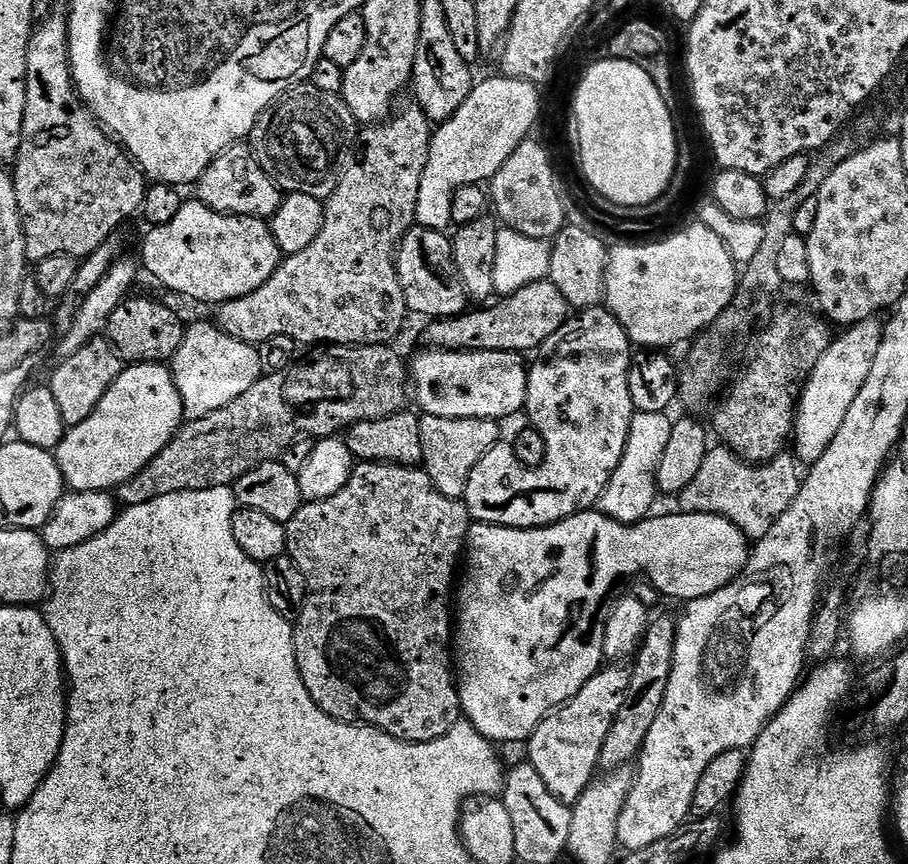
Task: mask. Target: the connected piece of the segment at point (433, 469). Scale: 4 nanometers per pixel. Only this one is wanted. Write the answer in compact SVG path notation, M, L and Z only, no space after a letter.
M428 414L420 418L420 438L423 450L422 466L435 489L441 494L463 499L467 480L480 458L499 441L501 425L495 420L443 419Z

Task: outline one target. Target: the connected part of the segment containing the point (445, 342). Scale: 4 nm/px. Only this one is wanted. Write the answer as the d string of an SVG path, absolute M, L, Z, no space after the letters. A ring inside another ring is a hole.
M549 279L540 280L536 283L530 283L526 287L522 287L516 293L499 299L498 304L493 304L476 308L478 310L465 311L459 316L451 318L435 319L428 324L426 330L426 338L432 343L433 347L443 349L450 352L465 352L471 350L478 351L502 351L517 352L526 354L526 351L535 351L539 349L546 339L550 338L561 326L568 320L570 316L569 304L562 296L562 293L554 286Z

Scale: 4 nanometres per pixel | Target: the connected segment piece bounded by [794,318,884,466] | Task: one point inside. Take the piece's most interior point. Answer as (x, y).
(829, 391)

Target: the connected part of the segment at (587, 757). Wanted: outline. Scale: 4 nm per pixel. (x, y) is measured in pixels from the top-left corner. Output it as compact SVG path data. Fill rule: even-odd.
M624 666L603 667L564 706L548 714L526 742L528 762L562 804L573 806L595 779L599 755L616 714L625 700L630 670Z

